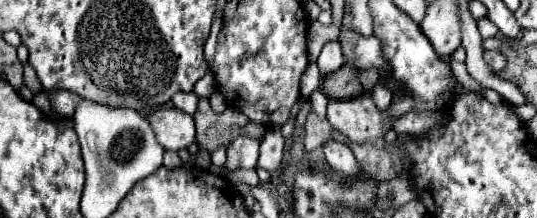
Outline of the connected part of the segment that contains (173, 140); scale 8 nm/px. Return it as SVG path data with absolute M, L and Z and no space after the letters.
M160 107L148 115L148 121L164 149L180 151L196 139L194 117L178 111L176 107Z

